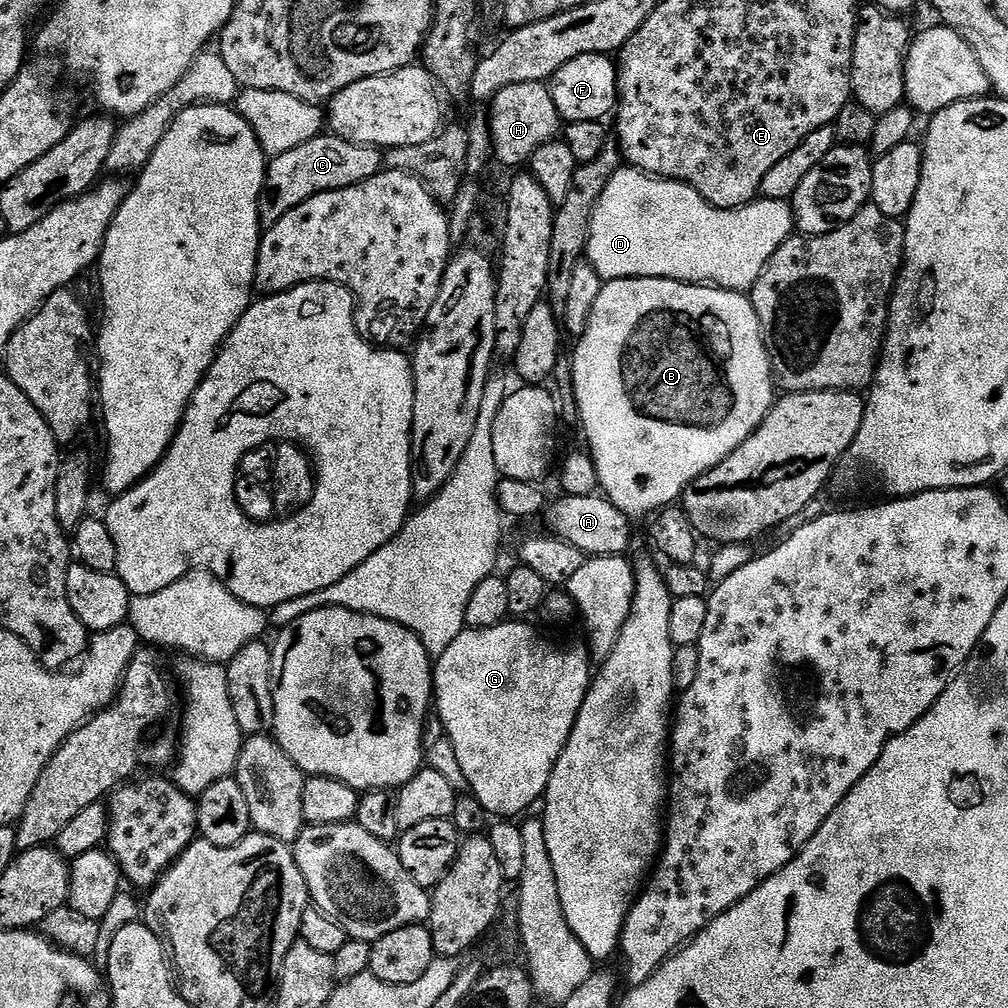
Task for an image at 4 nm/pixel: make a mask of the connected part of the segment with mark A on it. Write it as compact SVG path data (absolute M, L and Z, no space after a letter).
M603 494L594 496L565 496L547 513L551 535L584 552L585 557L624 556L632 544L633 521L618 510Z

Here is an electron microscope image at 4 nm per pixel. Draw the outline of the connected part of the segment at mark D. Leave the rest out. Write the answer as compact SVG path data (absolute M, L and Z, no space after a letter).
M624 166L608 180L590 226L587 263L598 270L605 282L631 280L633 276L657 276L663 280L683 280L747 293L758 282L772 255L793 235L792 206L787 200L757 198L742 208L716 208L707 204L688 184L661 180Z

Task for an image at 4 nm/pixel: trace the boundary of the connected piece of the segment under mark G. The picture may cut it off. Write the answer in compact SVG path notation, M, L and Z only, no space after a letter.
M505 622L498 626L489 628L469 628L464 631L446 646L444 653L438 657L434 664L432 673L432 686L434 689L434 712L440 715L444 723L446 739L454 746L454 754L458 754L458 763L462 765L462 774L466 774L471 795L486 806L486 810L496 818L516 818L519 812L524 812L532 803L539 801L544 795L550 782L550 774L570 738L573 726L576 725L578 714L582 710L582 702L588 697L588 689L592 687L594 679L594 664L590 659L589 649L582 648L544 648L540 636L528 625L528 622Z

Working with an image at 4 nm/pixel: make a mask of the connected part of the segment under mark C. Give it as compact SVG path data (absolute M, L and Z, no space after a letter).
M321 134L310 138L310 142L302 142L302 146L294 146L294 150L286 150L286 154L271 157L266 164L264 189L260 195L260 226L267 230L273 228L294 206L302 206L310 198L323 192L338 190L346 186L358 186L358 182L366 182L366 178L374 178L385 167L386 156L381 149L370 145L355 145L331 134Z

